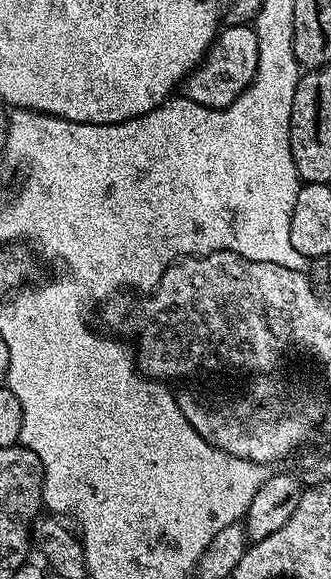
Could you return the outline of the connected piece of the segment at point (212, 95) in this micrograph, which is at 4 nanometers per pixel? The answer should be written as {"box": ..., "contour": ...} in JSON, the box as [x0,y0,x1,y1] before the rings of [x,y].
{"box":[184,25,259,110],"contour":[[[252,25],[225,26],[218,29],[217,36],[209,45],[205,58],[185,77],[184,97],[195,104],[212,110],[222,110],[232,104],[253,82],[259,64],[259,40]]]}

